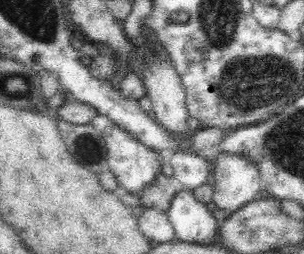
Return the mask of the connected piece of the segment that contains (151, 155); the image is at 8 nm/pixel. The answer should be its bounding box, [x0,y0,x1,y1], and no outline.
[91,114,161,196]

